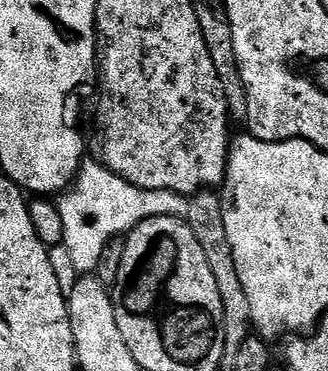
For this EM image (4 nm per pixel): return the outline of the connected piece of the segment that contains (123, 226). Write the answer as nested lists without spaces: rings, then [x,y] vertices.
[[[87,160],[79,167],[79,174],[73,185],[58,195],[57,205],[61,212],[61,221],[65,224],[65,236],[62,249],[67,250],[67,258],[71,266],[76,270],[76,275],[90,275],[96,268],[98,257],[105,244],[119,235],[126,236],[146,218],[152,216],[183,216],[187,212],[187,198],[182,194],[165,192],[164,190],[142,190],[133,184],[129,184],[121,176],[117,176],[111,170],[99,165],[98,161]]]

